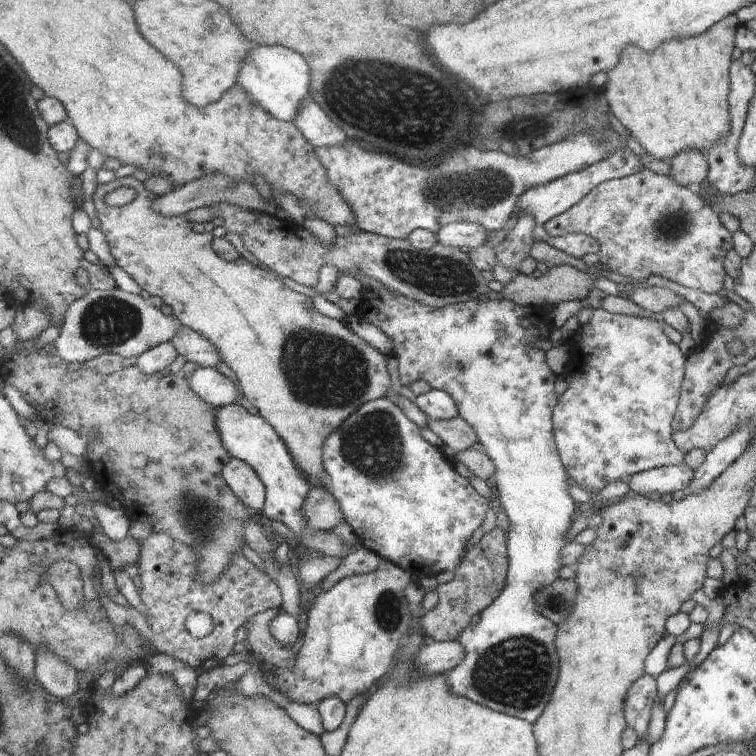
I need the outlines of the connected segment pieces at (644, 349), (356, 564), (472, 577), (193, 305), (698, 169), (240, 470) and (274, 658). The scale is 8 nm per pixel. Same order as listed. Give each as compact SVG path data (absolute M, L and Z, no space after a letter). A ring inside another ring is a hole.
M601 308L592 310L592 317L585 326L579 326L579 350L573 358L573 362L569 369L573 375L571 386L567 387L565 391L557 397L557 404L552 408L552 433L555 441L555 448L557 456L561 461L561 466L565 470L565 474L569 481L586 490L587 492L598 492L603 486L609 482L615 482L622 476L631 476L641 471L646 471L655 467L675 466L683 463L684 454L679 452L679 449L670 435L671 419L675 412L676 404L678 403L680 384L683 380L685 357L677 345L669 342L667 337L663 335L660 322L651 320L651 318L639 318L638 316L618 315L617 313L607 312Z
M366 547L359 548L355 552L348 554L343 558L341 566L337 567L323 580L318 592L328 591L333 585L355 574L365 574L375 570L382 561L382 558Z
M494 526L483 534L475 548L467 550L464 561L455 569L455 578L448 583L441 583L435 588L439 596L437 606L427 611L421 618L422 630L428 638L435 641L457 641L471 624L475 614L481 615L498 598L506 577L506 567L509 566L509 556L506 552L506 533Z
M131 176L117 178L110 183L101 183L95 187L95 192L92 196L97 212L95 224L104 233L110 253L116 264L124 268L143 290L147 290L147 292L153 296L158 296L172 307L172 312L182 324L189 326L191 330L195 329L201 336L206 336L207 340L211 340L211 342L217 346L219 352L221 352L221 356L223 356L223 360L225 360L225 364L236 373L241 394L247 402L253 404L258 409L259 414L263 416L267 422L270 422L275 430L278 430L279 436L283 437L283 442L285 442L287 448L290 449L291 456L294 456L295 464L298 464L299 468L303 469L303 474L311 480L311 486L325 488L321 477L324 475L324 472L326 474L328 473L326 472L325 462L323 462L323 448L326 447L326 442L331 438L333 432L337 432L339 428L347 422L347 419L350 419L359 408L369 401L387 397L387 392L392 390L389 368L385 365L388 356L382 354L377 348L373 348L369 342L365 342L363 338L357 336L353 330L349 329L347 322L328 318L321 314L321 312L313 306L309 296L294 292L288 288L280 280L281 276L277 274L277 272L270 270L267 266L263 269L261 267L261 265L263 265L262 263L260 265L252 264L242 256L239 260L235 260L235 262L223 260L223 257L219 256L212 247L215 238L212 232L193 232L193 221L188 220L185 216L186 214L167 217L159 214L159 212L155 212L155 200L157 200L157 198L159 198L159 196L147 190L141 181ZM123 186L133 188L136 193L134 199L121 207L106 204L105 195Z
M683 150L670 158L669 178L682 187L698 185L705 180L707 172L707 153L699 150Z
M232 458L222 473L231 490L252 512L259 512L266 507L266 484L250 464Z
M275 608L265 610L253 616L247 624L246 643L254 656L270 668L291 669L295 664L295 652L291 647L283 646L271 632L270 624L279 611Z

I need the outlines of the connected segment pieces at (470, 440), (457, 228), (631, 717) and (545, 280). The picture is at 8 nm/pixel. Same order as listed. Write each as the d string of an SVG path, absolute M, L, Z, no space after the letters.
M454 416L449 420L429 418L429 430L435 431L453 452L467 452L471 448L480 448L478 433L463 417Z
M454 221L445 224L435 232L437 240L443 246L453 246L453 248L479 248L487 240L488 230L483 230L481 224L474 222Z
M649 674L640 676L629 686L623 700L623 716L626 726L629 726L637 739L641 740L646 734L651 705L655 700L655 679Z
M562 265L548 268L548 272L534 279L523 273L517 274L517 278L513 282L504 284L500 295L505 298L505 301L513 301L515 304L527 306L531 304L542 304L547 302L547 305L570 301L570 300L585 300L587 294L592 288L595 288L595 277L583 272L570 265Z

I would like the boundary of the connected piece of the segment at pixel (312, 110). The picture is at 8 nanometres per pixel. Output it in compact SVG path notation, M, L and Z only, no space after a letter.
M309 96L301 110L299 110L299 117L293 120L303 131L303 136L307 137L314 147L327 147L327 146L343 146L347 144L350 138L347 136L345 130L341 130L329 116L327 112L315 102L312 96Z

